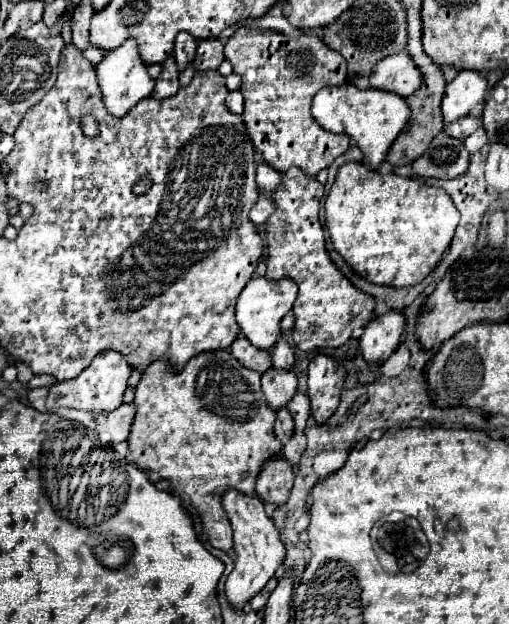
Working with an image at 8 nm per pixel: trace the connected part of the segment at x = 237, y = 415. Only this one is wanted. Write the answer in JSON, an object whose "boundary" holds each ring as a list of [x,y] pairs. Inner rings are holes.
{"boundary":[[[212,350],[194,356],[182,370],[172,368],[168,358],[154,360],[148,370],[144,370],[136,386],[136,416],[128,436],[128,458],[142,470],[154,470],[160,478],[168,478],[172,492],[178,496],[188,496],[192,506],[198,510],[204,534],[214,548],[232,550],[232,528],[222,510],[220,496],[228,488],[236,488],[244,494],[254,494],[256,476],[264,460],[272,454],[282,452],[282,444],[274,434],[276,412],[268,408],[262,390],[260,374],[248,372],[228,350]]]}

